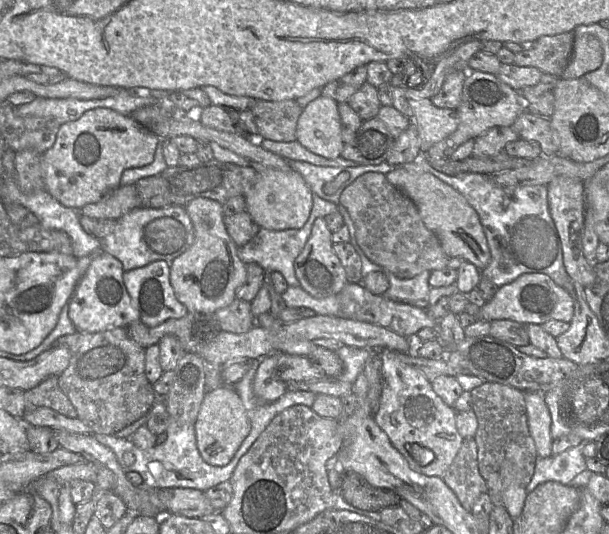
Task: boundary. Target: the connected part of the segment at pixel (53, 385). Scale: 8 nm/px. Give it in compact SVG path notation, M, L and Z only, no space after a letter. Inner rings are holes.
M57 376L49 377L38 386L26 391L25 402L27 410L48 407L66 417L77 417L75 407L58 385Z

